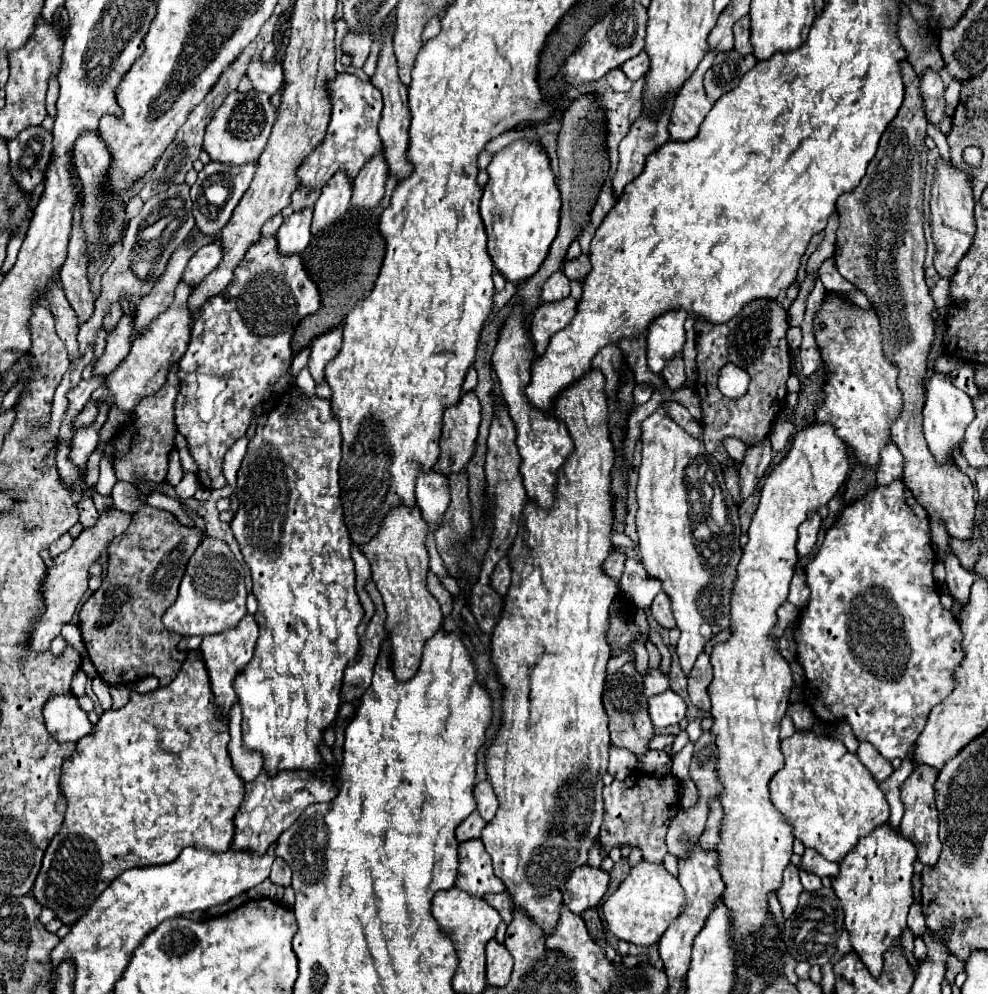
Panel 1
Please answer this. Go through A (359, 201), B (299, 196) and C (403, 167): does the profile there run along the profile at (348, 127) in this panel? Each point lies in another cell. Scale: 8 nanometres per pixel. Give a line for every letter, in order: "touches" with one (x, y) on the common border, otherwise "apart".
A: touches (366, 164)
B: touches (309, 187)
C: touches (381, 114)

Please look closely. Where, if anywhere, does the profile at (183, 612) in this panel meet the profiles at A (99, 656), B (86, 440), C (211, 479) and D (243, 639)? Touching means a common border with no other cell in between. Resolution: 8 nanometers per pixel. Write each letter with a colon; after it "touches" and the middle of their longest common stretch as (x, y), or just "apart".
A: touches (177, 592)
B: apart
C: apart
D: touches (225, 631)

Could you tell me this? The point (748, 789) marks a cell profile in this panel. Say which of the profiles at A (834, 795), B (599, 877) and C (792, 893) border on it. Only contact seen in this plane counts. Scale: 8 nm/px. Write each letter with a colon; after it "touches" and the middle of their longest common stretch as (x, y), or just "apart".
A: touches (770, 794)
B: apart
C: touches (781, 877)

